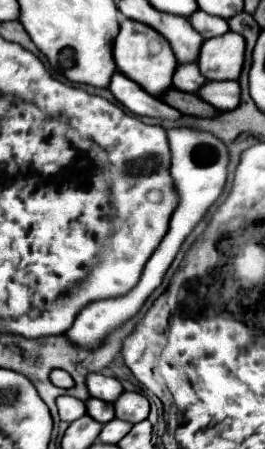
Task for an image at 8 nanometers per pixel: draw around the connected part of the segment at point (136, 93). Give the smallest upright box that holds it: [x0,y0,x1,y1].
[110,71,182,121]

